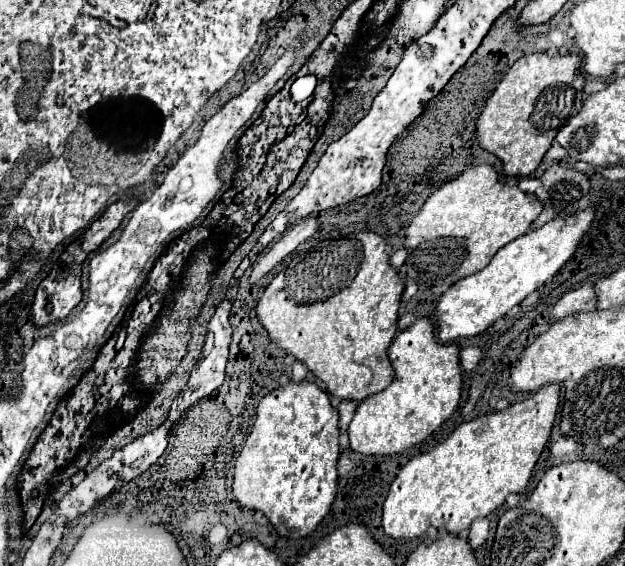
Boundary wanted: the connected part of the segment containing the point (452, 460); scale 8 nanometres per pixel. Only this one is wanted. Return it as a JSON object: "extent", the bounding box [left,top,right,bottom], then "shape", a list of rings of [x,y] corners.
{"extent":[383,384,561,538],"shape":[[[547,384],[529,398],[511,404],[507,410],[491,412],[459,424],[439,446],[413,456],[393,480],[389,496],[383,504],[385,534],[391,538],[415,538],[421,536],[427,526],[445,526],[451,534],[461,534],[463,530],[469,530],[473,520],[489,516],[495,508],[499,508],[511,492],[523,492],[545,444],[549,442],[555,414],[559,410],[559,394],[561,388],[557,384]]]}

